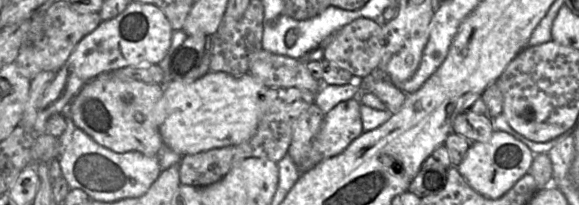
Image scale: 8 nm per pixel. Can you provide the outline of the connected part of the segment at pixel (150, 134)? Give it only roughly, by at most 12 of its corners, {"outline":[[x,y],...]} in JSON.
{"outline":[[102,73],[70,121],[116,153],[164,146],[164,86]]}

